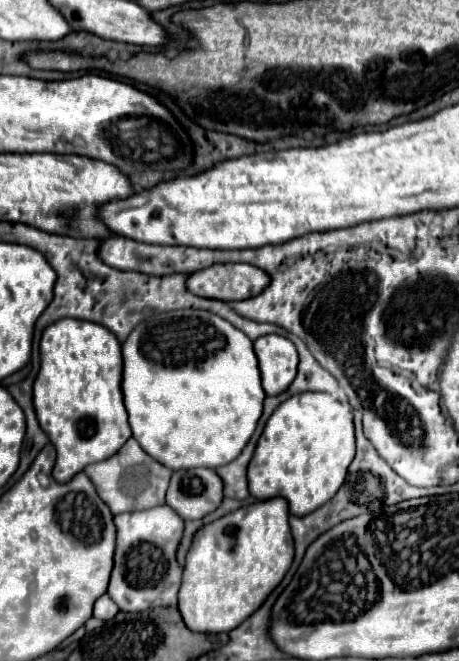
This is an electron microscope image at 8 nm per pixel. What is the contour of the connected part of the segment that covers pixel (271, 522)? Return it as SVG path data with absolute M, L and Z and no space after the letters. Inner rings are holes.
M273 498L251 506L243 506L203 526L195 534L195 540L187 554L185 574L183 574L181 594L179 594L179 612L187 628L205 634L231 632L233 628L237 628L281 584L283 576L287 574L293 562L293 556L295 556L295 548L293 548L293 536L289 528L289 504L285 498Z

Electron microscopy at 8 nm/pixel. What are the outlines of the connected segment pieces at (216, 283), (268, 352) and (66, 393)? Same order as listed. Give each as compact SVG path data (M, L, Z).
M215 264L191 274L187 288L201 298L239 302L261 294L269 280L265 270L251 264Z
M269 334L255 340L255 354L259 360L263 390L267 392L267 396L285 392L297 374L299 356L295 344L285 336Z
M63 318L45 328L41 336L41 370L33 384L33 404L37 410L39 426L47 432L57 450L57 462L53 468L53 478L57 482L65 484L75 474L83 472L85 466L113 456L131 438L131 426L127 422L127 410L121 392L121 374L121 344L105 326Z

